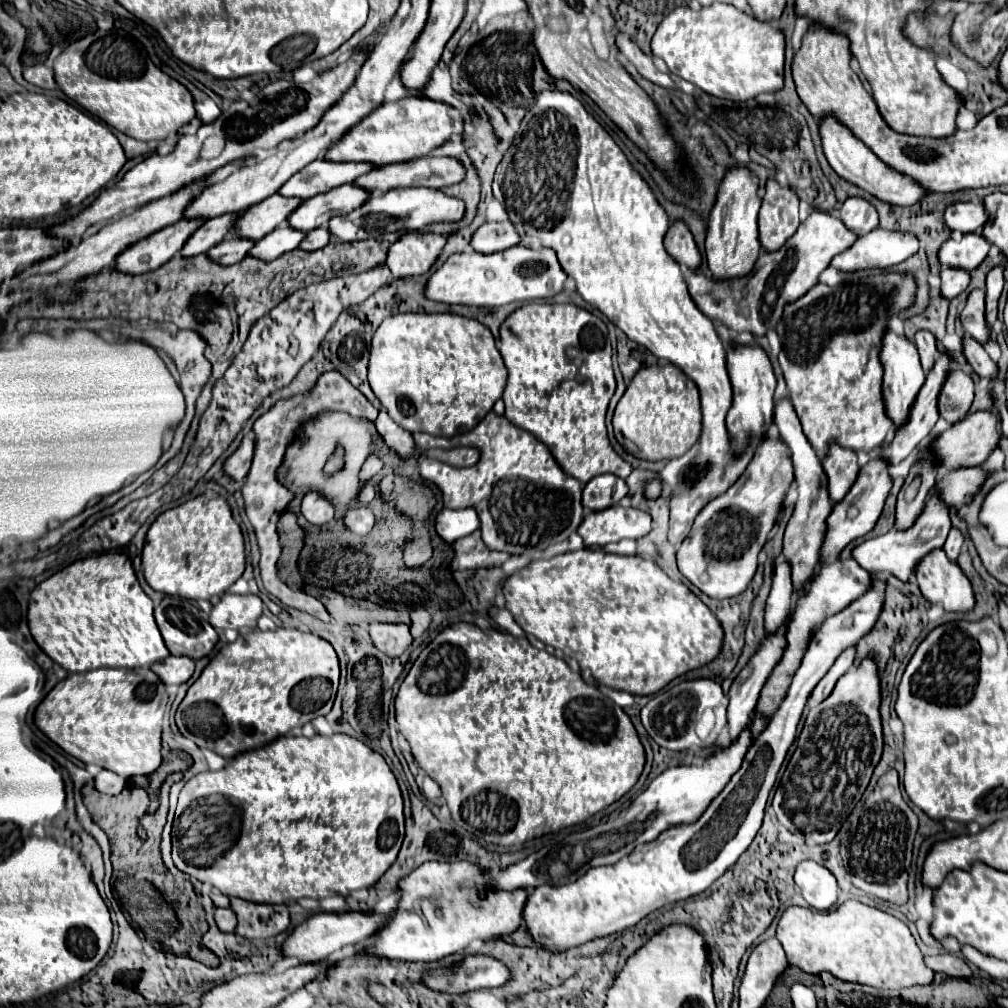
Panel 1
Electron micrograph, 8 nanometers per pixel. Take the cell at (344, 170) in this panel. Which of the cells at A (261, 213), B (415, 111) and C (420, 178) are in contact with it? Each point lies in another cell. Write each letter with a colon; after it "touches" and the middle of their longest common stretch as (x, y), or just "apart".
A: touches (288, 196)
B: touches (349, 161)
C: touches (362, 174)

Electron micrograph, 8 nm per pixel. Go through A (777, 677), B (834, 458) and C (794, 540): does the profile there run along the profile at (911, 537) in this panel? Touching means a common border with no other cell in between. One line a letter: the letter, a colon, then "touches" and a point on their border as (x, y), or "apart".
A: touches (860, 565)
B: apart
C: apart

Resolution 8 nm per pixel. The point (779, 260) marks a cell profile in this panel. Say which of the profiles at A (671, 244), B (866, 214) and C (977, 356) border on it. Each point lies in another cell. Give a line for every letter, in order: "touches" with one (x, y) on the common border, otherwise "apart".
A: touches (689, 268)
B: touches (846, 227)
C: apart

